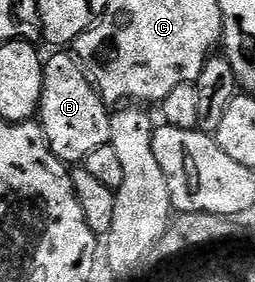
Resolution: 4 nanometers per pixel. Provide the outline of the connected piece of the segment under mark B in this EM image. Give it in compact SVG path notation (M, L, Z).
M55 52L43 63L43 91L37 121L49 140L49 148L62 162L86 163L89 152L111 144L112 111L104 102L87 71L71 52Z

